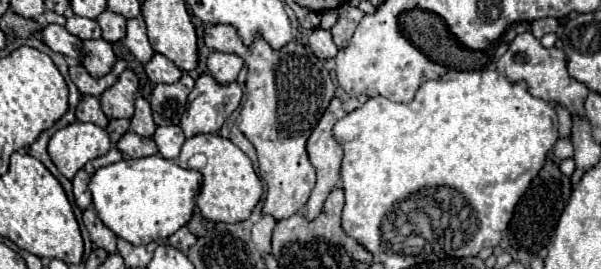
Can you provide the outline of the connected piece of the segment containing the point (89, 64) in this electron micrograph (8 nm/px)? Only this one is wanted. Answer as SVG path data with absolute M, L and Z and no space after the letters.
M86 39L86 41L82 41L82 51L84 51L82 65L92 77L106 75L116 61L116 55L114 55L110 43L104 41L104 39Z

